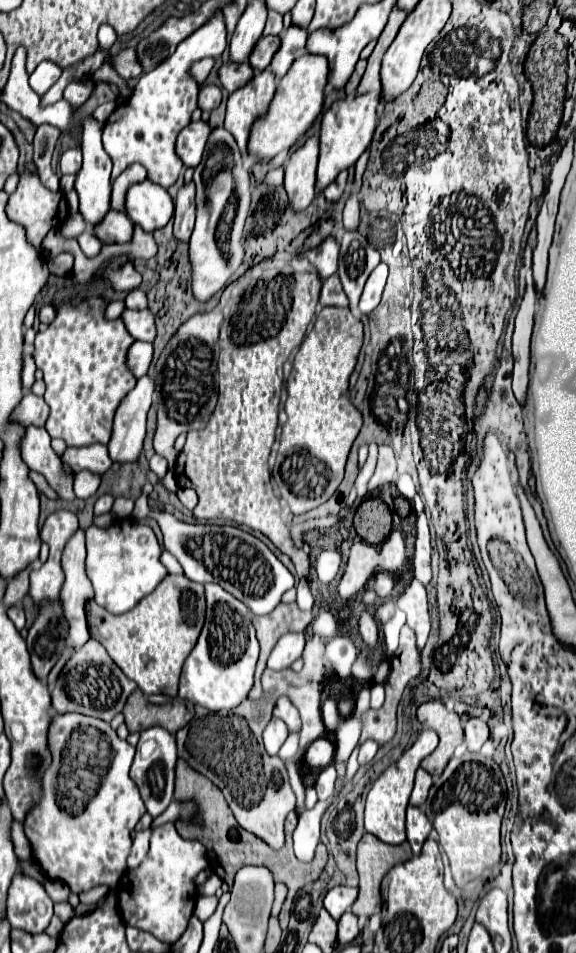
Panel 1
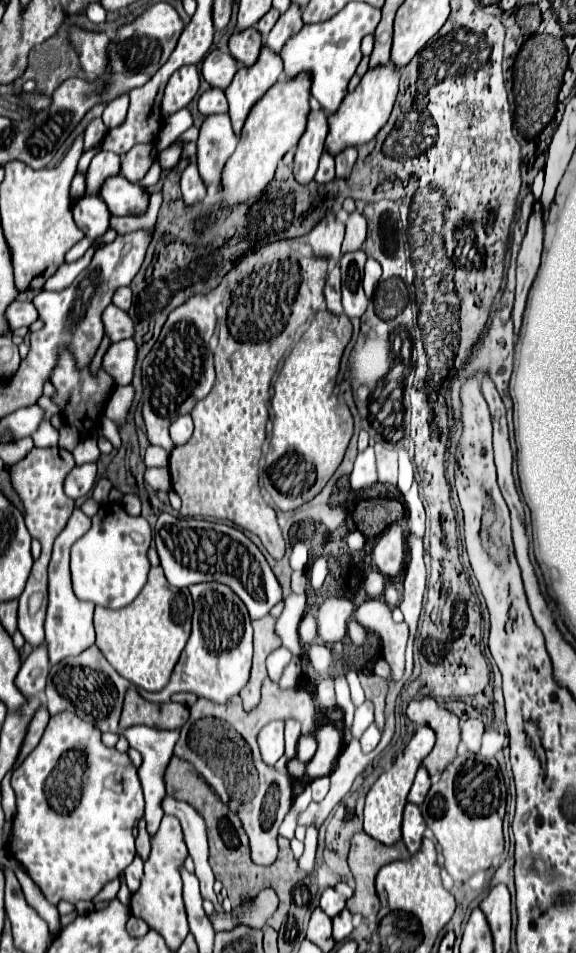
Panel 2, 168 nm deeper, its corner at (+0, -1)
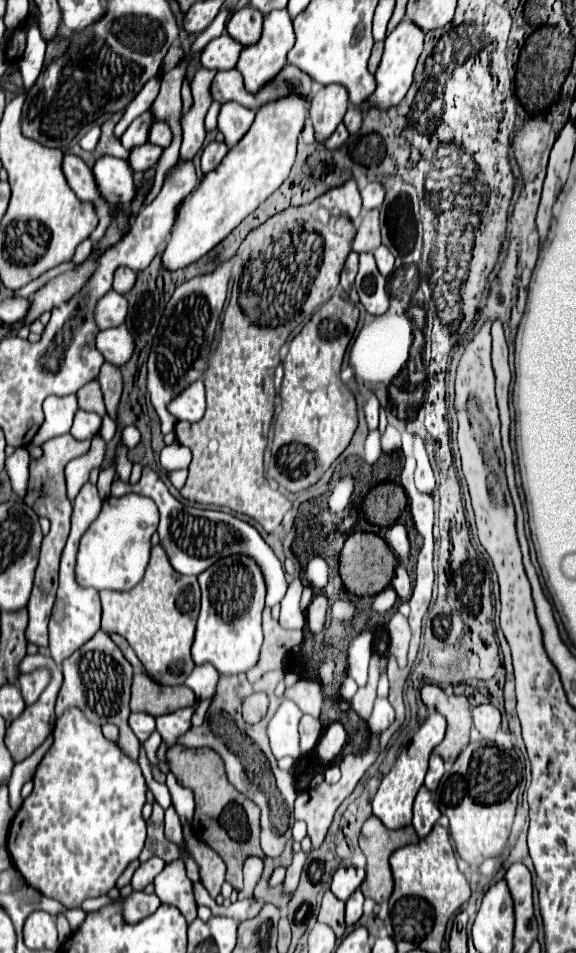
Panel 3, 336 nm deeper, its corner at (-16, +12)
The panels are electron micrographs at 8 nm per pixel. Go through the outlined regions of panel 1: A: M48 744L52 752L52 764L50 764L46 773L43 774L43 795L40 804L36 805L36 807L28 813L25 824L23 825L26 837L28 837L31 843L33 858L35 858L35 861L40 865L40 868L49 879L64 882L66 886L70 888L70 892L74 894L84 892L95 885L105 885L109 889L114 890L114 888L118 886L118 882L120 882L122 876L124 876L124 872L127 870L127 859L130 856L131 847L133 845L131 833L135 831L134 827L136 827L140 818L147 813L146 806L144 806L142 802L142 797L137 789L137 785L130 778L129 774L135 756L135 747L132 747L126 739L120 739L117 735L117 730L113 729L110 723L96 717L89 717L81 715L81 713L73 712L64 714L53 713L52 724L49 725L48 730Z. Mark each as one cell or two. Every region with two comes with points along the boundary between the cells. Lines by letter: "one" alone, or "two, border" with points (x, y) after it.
A: one

